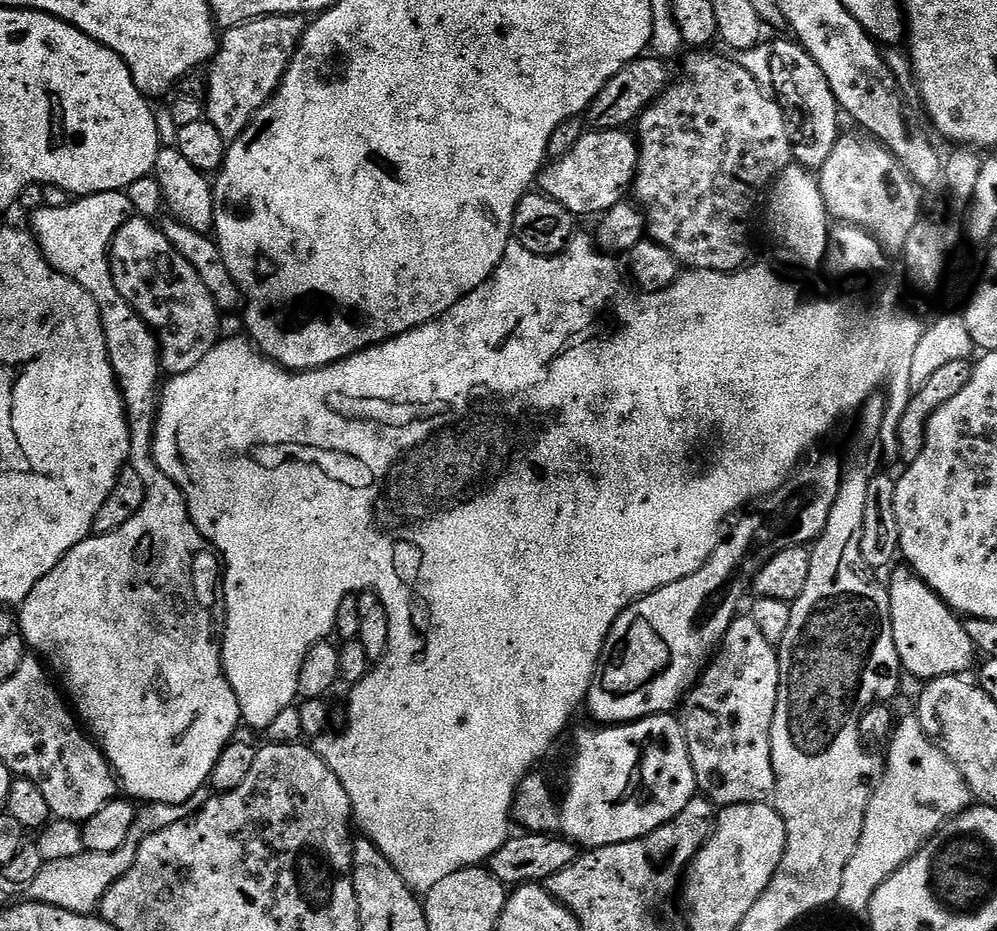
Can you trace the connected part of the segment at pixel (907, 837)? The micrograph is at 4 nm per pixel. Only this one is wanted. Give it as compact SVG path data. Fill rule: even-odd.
M909 714L905 720L901 719L896 724L892 738L886 745L886 751L886 767L883 776L880 777L880 783L872 789L872 797L862 826L862 838L858 838L858 846L850 862L846 862L846 874L842 874L842 890L838 890L836 904L848 912L867 913L878 886L882 886L882 882L886 882L886 878L895 874L930 836L953 816L969 807L974 800L972 793L968 791L964 775L954 766L954 762L950 762L939 743L924 733L919 716Z

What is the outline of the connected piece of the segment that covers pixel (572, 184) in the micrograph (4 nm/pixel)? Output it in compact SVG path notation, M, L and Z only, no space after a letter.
M588 130L582 138L578 138L578 146L566 154L566 158L551 161L538 177L538 188L541 193L549 196L554 202L561 203L573 217L599 217L608 212L625 199L624 191L633 187L636 179L636 167L640 157L640 145L635 135L628 130Z

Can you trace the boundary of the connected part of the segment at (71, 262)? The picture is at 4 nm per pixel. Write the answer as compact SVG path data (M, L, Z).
M127 191L95 192L92 196L82 196L73 199L71 202L73 204L60 204L57 208L45 206L31 213L30 231L36 237L36 242L40 245L42 254L50 262L50 266L66 278L78 282L78 286L85 288L100 308L100 327L104 329L108 357L116 375L116 385L120 388L120 396L124 399L124 406L128 413L128 439L130 449L132 448L130 466L134 470L138 470L138 478L142 478L142 482L148 489L138 514L134 514L134 518L130 518L130 522L126 522L121 528L113 532L93 534L86 537L82 542L78 542L78 546L74 546L74 550L70 550L70 554L66 554L66 558L62 558L62 562L58 562L58 566L54 566L54 570L50 570L50 574L46 574L46 578L42 578L42 582L38 582L38 586L34 586L34 590L30 590L30 594L18 608L18 632L19 635L23 636L25 645L37 657L43 658L47 667L55 675L56 672L60 675L61 681L59 680L59 683L62 685L63 691L70 697L71 703L74 705L75 715L86 725L91 739L95 741L100 751L104 753L104 757L110 762L119 787L123 791L125 788L129 792L125 793L136 802L186 804L192 801L194 794L201 792L205 785L211 781L214 762L218 762L218 754L222 754L222 750L226 750L226 746L232 743L236 731L242 727L238 694L234 694L234 690L224 673L222 561L216 549L212 547L212 543L201 534L198 526L194 526L184 491L157 466L156 457L152 451L152 441L156 435L156 414L160 410L160 394L162 391L160 346L156 343L155 332L132 309L130 302L126 302L126 298L122 298L122 294L118 294L118 286L114 286L110 259L112 240L116 237L116 231L133 215L130 198Z

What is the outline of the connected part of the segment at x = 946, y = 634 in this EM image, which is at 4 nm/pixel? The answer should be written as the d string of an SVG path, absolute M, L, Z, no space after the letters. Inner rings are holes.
M911 568L895 569L892 584L887 585L890 598L890 618L894 630L894 646L898 650L900 667L905 673L917 676L920 682L937 680L939 676L967 673L972 659L978 656L965 621L945 604Z

